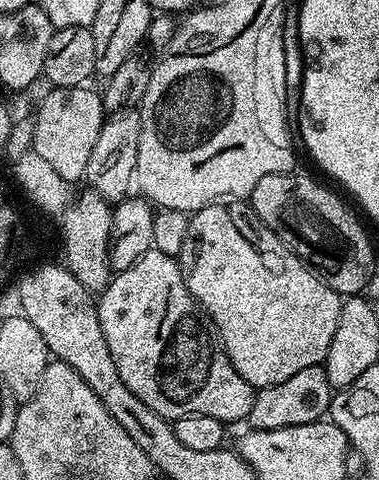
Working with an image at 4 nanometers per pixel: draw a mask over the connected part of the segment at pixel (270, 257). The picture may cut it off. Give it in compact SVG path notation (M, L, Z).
M218 202L200 208L189 217L187 238L179 257L187 290L201 305L221 338L231 366L256 390L287 382L291 374L307 366L324 365L343 297L327 286L313 269L291 251L245 202Z

